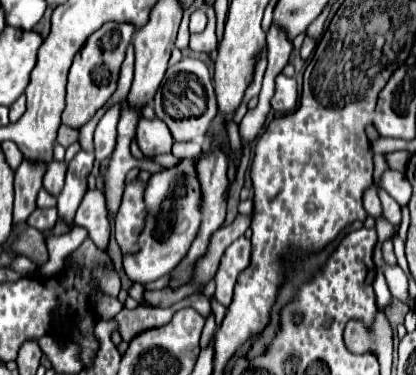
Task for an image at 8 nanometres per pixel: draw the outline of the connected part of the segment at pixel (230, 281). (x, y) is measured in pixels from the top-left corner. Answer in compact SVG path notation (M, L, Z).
M240 236L236 242L232 242L220 262L220 268L216 272L216 300L224 306L232 300L232 290L236 284L236 276L248 266L250 262L250 240L246 236Z

